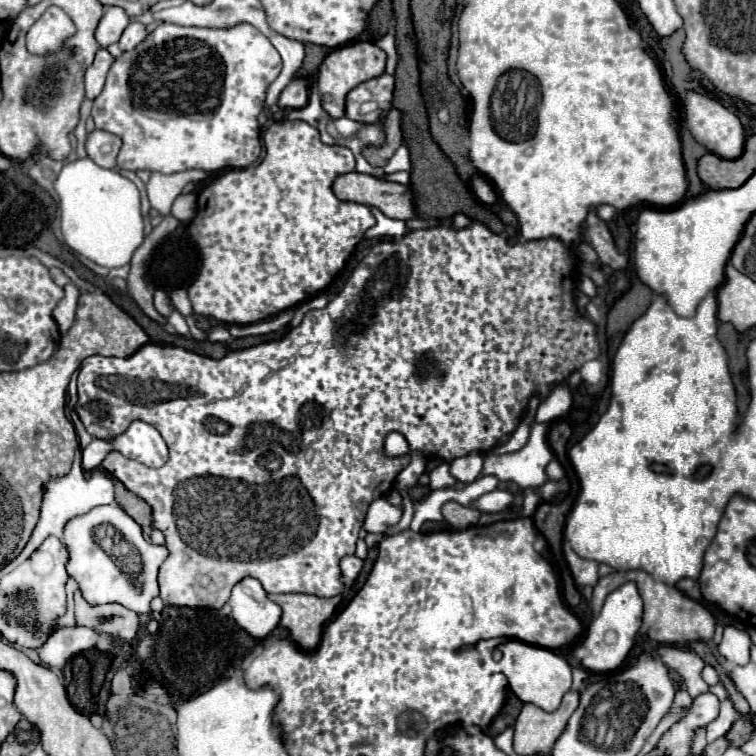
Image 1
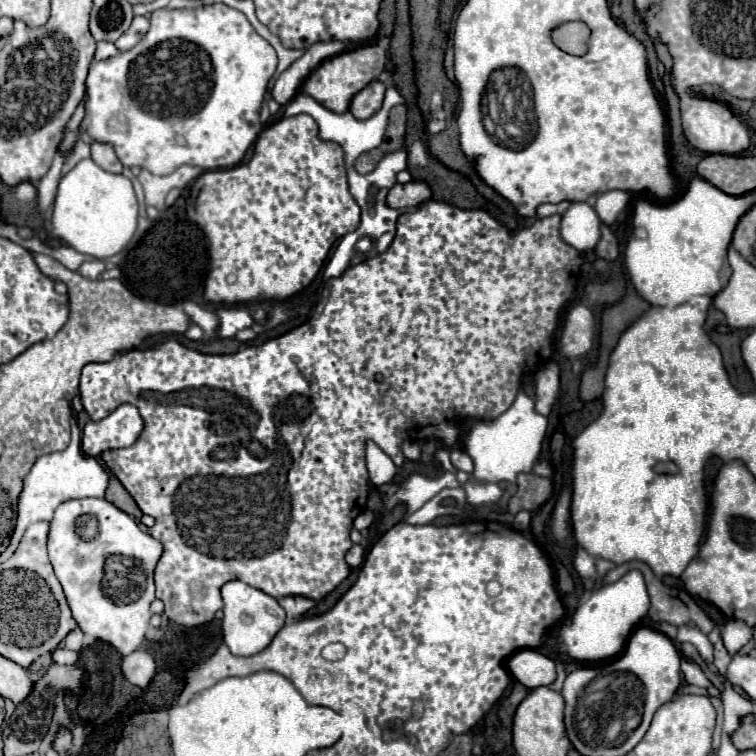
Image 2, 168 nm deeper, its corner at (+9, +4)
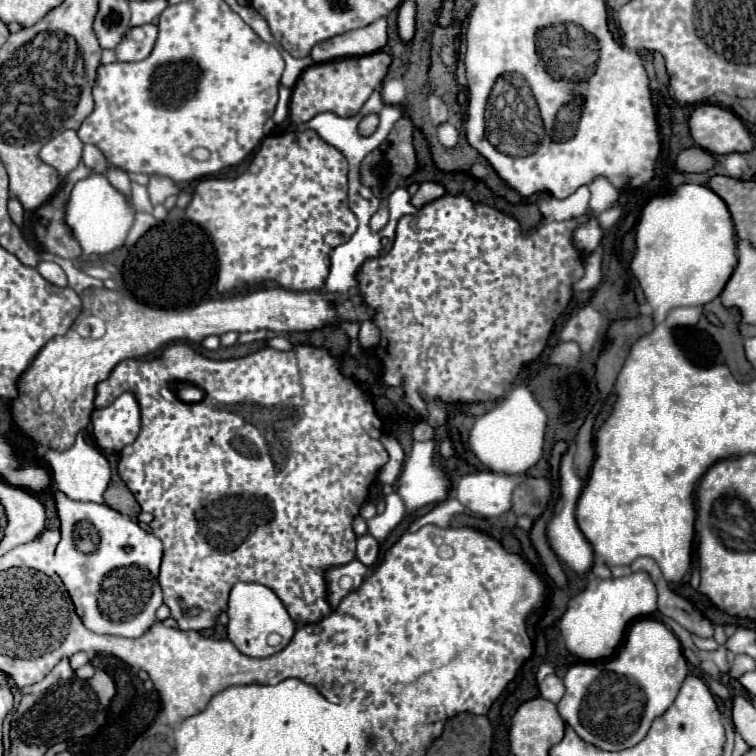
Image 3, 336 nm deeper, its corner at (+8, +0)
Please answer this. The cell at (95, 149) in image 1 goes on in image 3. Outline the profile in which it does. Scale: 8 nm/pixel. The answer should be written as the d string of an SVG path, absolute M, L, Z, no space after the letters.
M109 168L109 172L107 172L105 176L107 176L109 184L111 184L115 190L119 190L119 192L131 202L131 180L129 180L127 172L123 172L123 170L119 170L119 168Z

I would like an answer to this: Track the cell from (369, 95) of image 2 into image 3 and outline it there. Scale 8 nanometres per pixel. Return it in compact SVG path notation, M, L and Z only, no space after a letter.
M375 114L365 116L365 118L359 122L359 134L361 134L361 136L371 136L371 134L375 132L377 124L379 124L379 118L377 118Z

